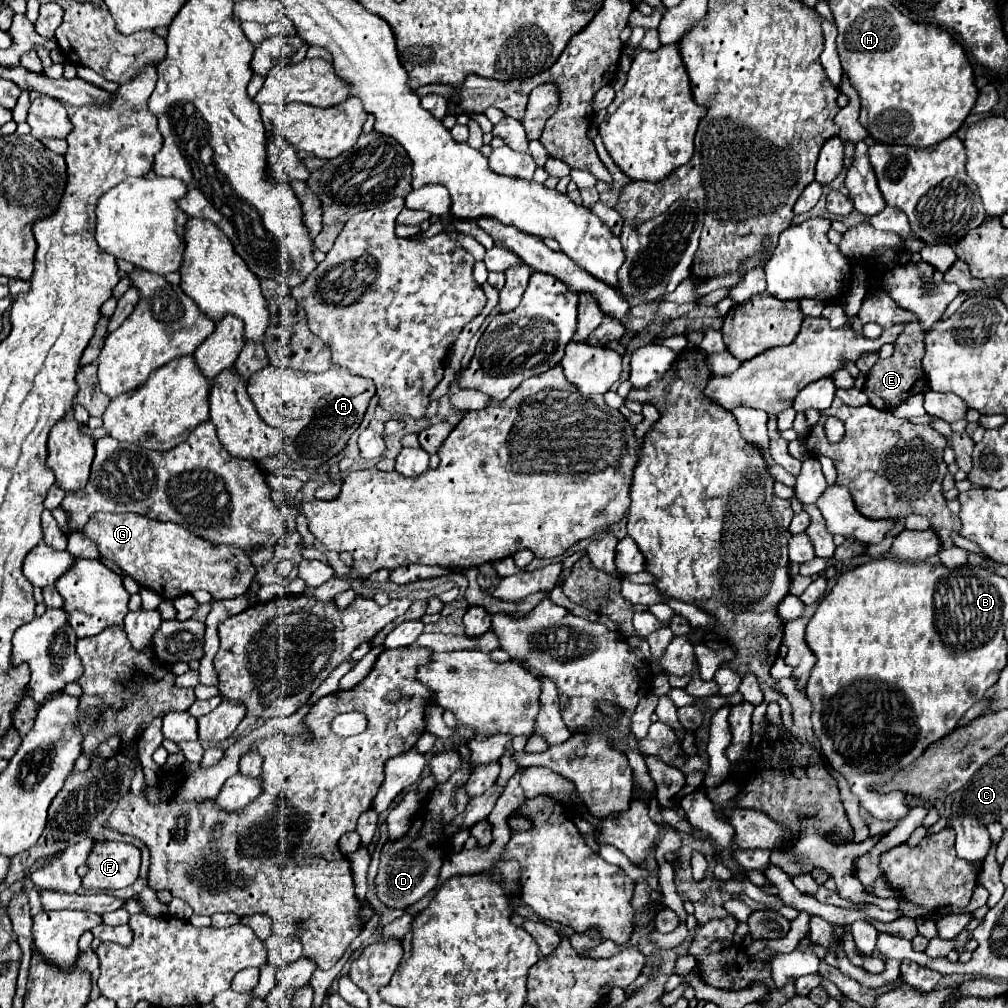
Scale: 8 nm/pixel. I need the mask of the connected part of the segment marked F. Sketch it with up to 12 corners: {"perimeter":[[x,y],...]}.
{"perimeter":[[94,842],[84,888],[118,890],[136,882],[140,850]]}

